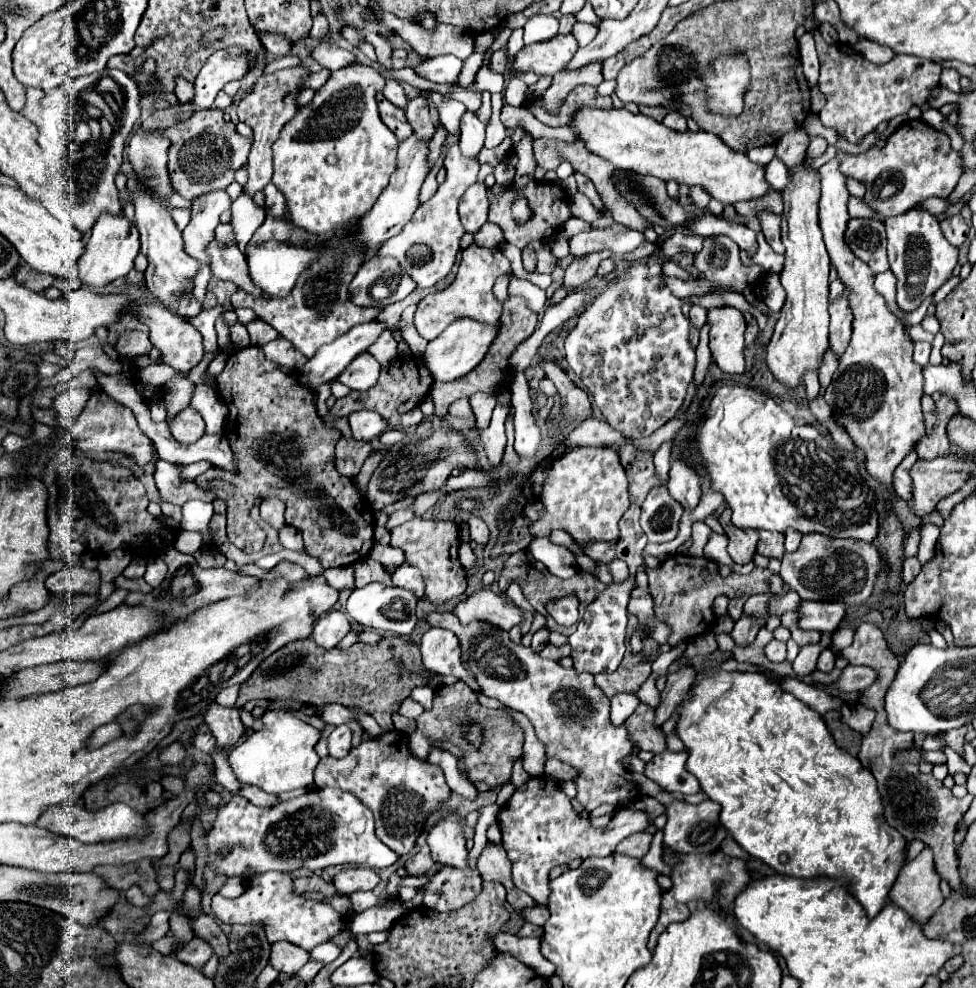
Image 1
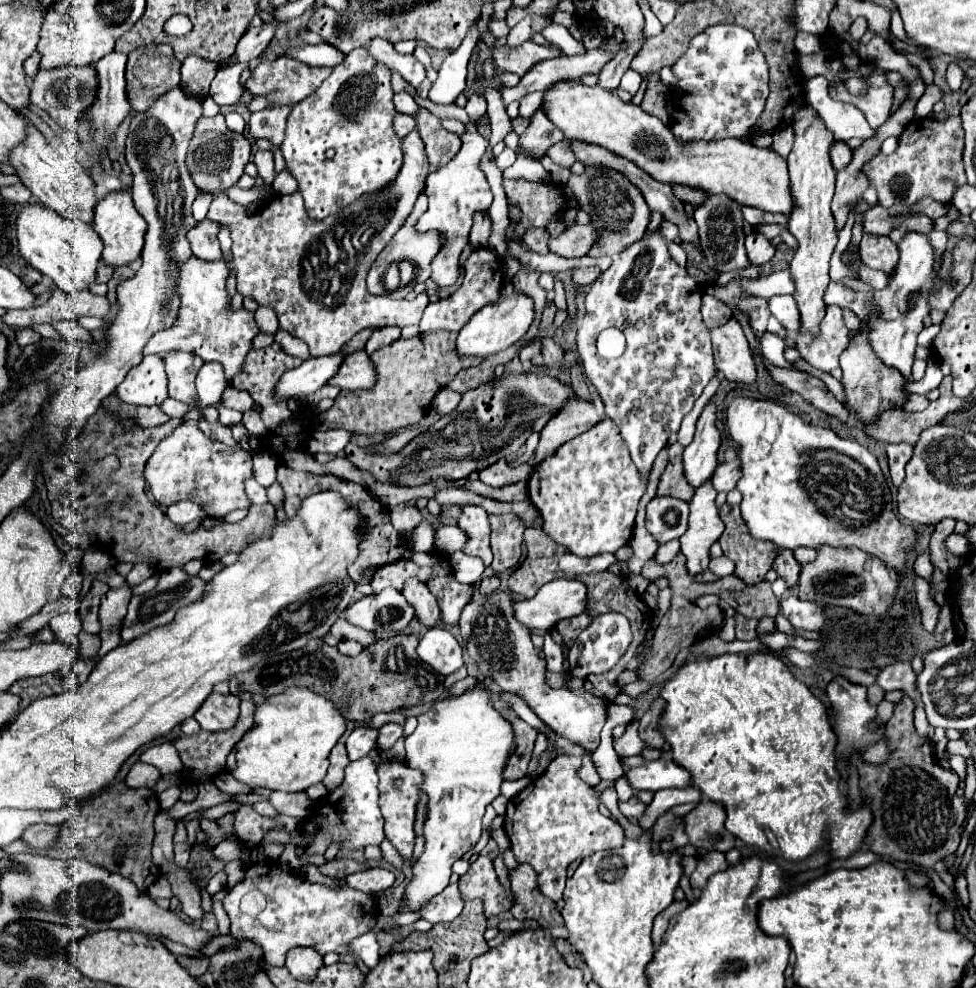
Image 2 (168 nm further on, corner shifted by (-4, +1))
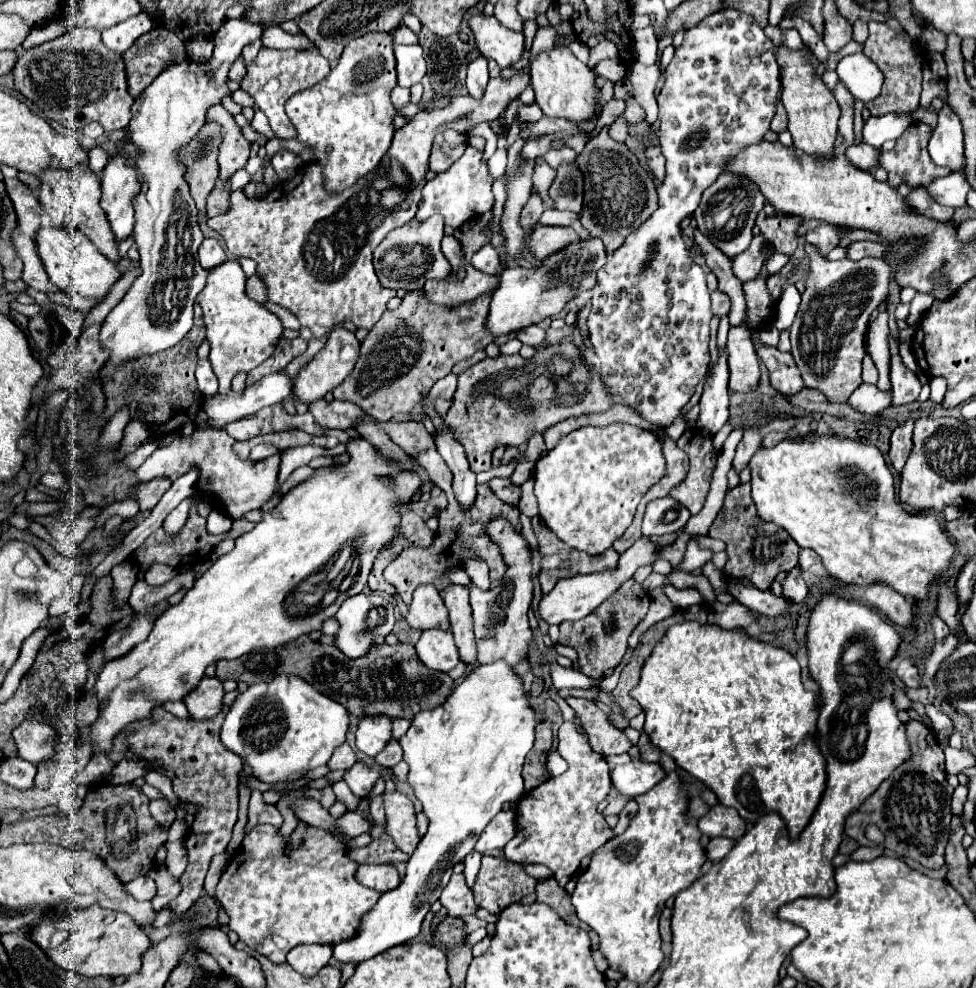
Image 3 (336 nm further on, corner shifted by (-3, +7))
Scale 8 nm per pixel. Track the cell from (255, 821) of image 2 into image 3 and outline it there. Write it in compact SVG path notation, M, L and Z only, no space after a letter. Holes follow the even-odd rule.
M260 824L244 836L242 848L234 852L230 864L220 876L220 882L216 886L216 900L220 900L230 918L228 928L234 930L240 936L240 940L252 950L280 964L286 960L288 950L292 950L298 944L336 946L340 942L356 938L362 916L370 912L380 898L376 890L364 888L354 880L356 868L358 864L346 856L344 844L340 844L332 834L324 830L310 826L304 838L304 846L292 848L288 844L288 838L282 838L278 834L276 826Z

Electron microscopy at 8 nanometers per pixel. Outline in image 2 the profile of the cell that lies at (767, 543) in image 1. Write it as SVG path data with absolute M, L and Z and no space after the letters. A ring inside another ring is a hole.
M781 550L781 554L777 556L773 568L779 574L779 578L783 578L787 582L787 588L797 586L797 578L801 574L801 564L795 560L791 550Z

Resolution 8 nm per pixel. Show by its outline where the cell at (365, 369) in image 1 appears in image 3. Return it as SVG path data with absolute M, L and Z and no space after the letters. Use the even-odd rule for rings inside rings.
M334 328L328 336L328 342L324 346L324 350L320 354L314 356L314 360L310 360L302 370L300 374L296 376L296 392L294 396L300 400L300 402L314 402L314 400L320 400L326 392L332 392L336 386L340 386L352 372L356 360L360 356L360 342L356 340L354 332L346 330L346 328Z

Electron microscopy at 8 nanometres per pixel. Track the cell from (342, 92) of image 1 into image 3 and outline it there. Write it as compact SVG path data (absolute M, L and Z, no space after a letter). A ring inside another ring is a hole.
M370 32L348 42L338 66L324 80L296 92L286 102L286 114L298 132L296 140L312 148L314 160L324 170L324 190L328 194L340 194L354 186L388 152L394 136L392 120L398 112L390 102L390 92L396 86L394 66L392 34Z

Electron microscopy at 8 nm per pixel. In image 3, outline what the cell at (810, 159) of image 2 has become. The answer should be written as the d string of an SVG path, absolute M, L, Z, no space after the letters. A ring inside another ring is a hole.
M778 48L776 58L782 66L782 104L788 112L788 130L794 138L794 148L816 158L832 158L840 118L840 106L834 94L824 86L820 78L814 76L814 66L804 64L804 52Z

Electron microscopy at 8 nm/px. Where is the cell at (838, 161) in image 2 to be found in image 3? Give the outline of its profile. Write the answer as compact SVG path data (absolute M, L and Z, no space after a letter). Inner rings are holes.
M852 144L852 146L846 148L844 154L854 166L858 166L862 170L872 170L872 168L878 166L880 152L876 148L872 148L872 146L868 146L868 144L858 144L858 146Z

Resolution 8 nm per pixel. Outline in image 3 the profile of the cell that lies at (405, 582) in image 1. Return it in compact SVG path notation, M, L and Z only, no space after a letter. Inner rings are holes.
M422 584L414 590L412 604L408 606L406 622L412 628L428 630L428 628L442 628L448 630L448 610L436 590L434 584Z

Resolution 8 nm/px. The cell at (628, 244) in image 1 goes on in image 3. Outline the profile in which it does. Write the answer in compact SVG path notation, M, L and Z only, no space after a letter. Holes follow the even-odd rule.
M536 226L532 230L532 236L528 238L528 250L538 258L546 260L548 256L564 250L568 244L580 242L580 236L574 228L562 228L562 226Z

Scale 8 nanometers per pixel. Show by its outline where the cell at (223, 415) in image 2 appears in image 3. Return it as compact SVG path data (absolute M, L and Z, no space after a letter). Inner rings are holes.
M226 260L208 270L206 286L196 296L196 302L202 306L204 312L206 340L210 344L210 364L214 368L214 374L218 376L218 394L222 396L230 394L230 382L236 374L250 372L272 354L276 340L284 330L280 320L272 312L246 296L244 288L246 276L238 260Z

